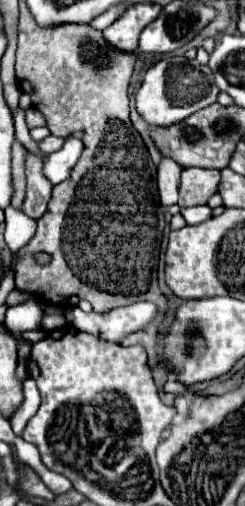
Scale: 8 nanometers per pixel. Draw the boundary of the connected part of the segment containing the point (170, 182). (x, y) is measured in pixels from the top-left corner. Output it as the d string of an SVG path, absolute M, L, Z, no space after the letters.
M162 158L158 166L158 196L162 206L172 206L178 202L178 186L180 186L182 168L170 158Z

